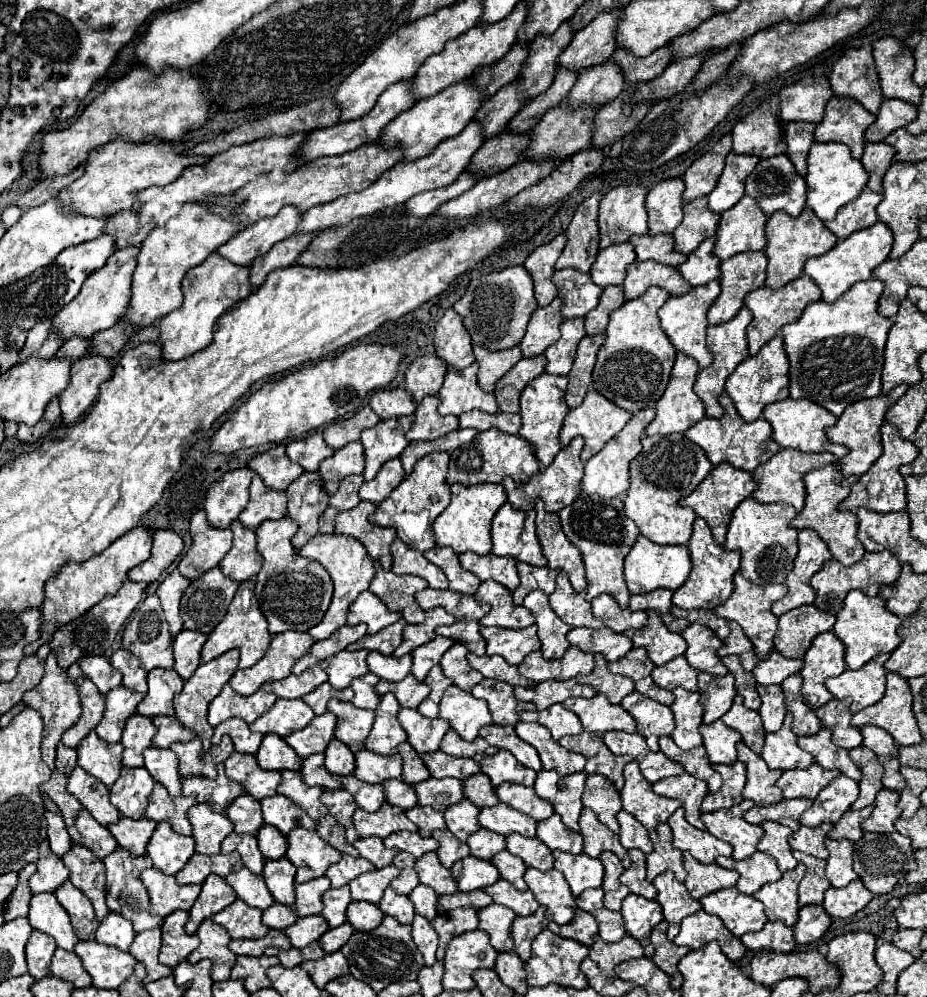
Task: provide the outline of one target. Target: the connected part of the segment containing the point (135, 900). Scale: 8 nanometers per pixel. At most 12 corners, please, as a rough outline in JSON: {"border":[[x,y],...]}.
{"border":[[121,847],[103,859],[107,907],[137,933],[163,923],[149,913],[139,873],[147,855]]}

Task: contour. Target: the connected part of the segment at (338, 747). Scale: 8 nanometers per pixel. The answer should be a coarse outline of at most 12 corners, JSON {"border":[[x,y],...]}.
{"border":[[331,739],[325,767],[333,775],[351,775],[355,755],[341,741]]}

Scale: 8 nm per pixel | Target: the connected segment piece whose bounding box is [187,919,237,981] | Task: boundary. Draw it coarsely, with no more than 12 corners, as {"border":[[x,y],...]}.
{"border":[[205,919],[189,963],[209,959],[211,979],[227,981],[235,965],[227,931]]}

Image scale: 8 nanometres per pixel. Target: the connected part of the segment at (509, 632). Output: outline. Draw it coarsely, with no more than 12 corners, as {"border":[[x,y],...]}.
{"border":[[537,625],[481,627],[487,655],[519,665],[541,647]]}

